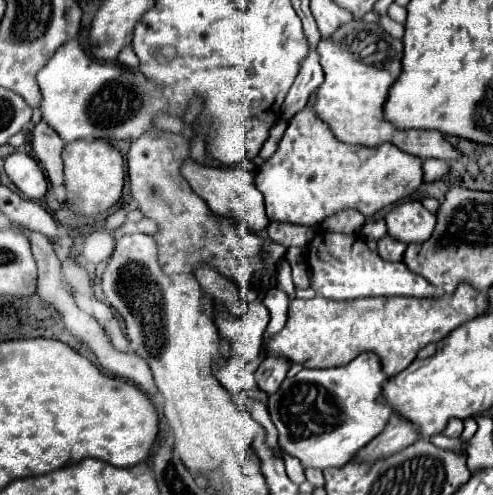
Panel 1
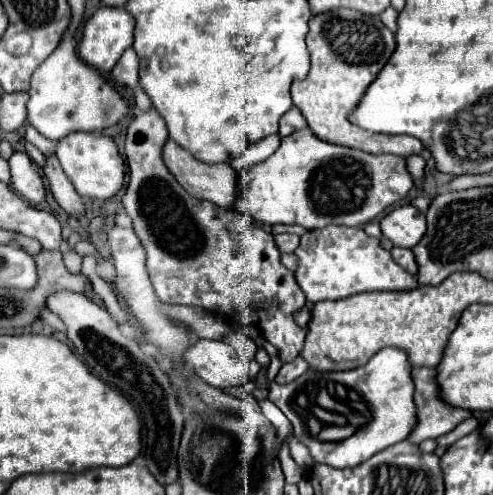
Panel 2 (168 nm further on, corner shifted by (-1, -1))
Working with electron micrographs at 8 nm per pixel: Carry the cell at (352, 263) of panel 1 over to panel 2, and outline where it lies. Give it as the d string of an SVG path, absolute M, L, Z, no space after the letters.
M331 225L327 229L307 231L295 255L299 259L295 279L311 303L337 301L365 291L411 291L419 285L415 275L399 269L379 239L369 237L361 227Z

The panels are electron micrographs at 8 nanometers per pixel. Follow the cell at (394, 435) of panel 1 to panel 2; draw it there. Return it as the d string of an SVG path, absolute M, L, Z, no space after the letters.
M415 367L411 371L411 379L415 383L415 407L417 407L417 425L407 437L413 445L419 445L425 439L437 439L457 423L471 417L471 413L463 413L463 409L451 409L439 401L439 389L435 385L435 371L429 367Z

